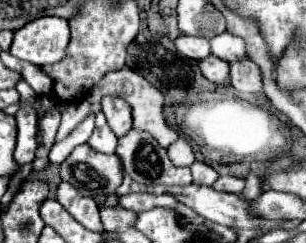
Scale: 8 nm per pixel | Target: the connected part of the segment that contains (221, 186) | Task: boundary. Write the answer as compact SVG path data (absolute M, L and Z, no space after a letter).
M221 176L215 184L215 190L219 192L233 192L233 194L241 194L245 188L245 180L235 178L235 176Z

